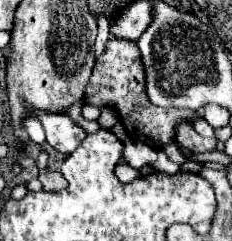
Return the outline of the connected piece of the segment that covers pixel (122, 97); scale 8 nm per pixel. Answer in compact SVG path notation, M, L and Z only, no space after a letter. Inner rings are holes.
M110 39L106 43L106 51L98 57L96 67L92 71L90 83L86 85L88 103L96 107L114 107L124 123L128 135L136 141L150 143L154 147L164 147L168 143L176 143L174 129L182 121L192 121L196 117L194 111L176 111L174 107L162 109L148 101L144 87L144 67L140 63L138 47L134 41L126 39Z

